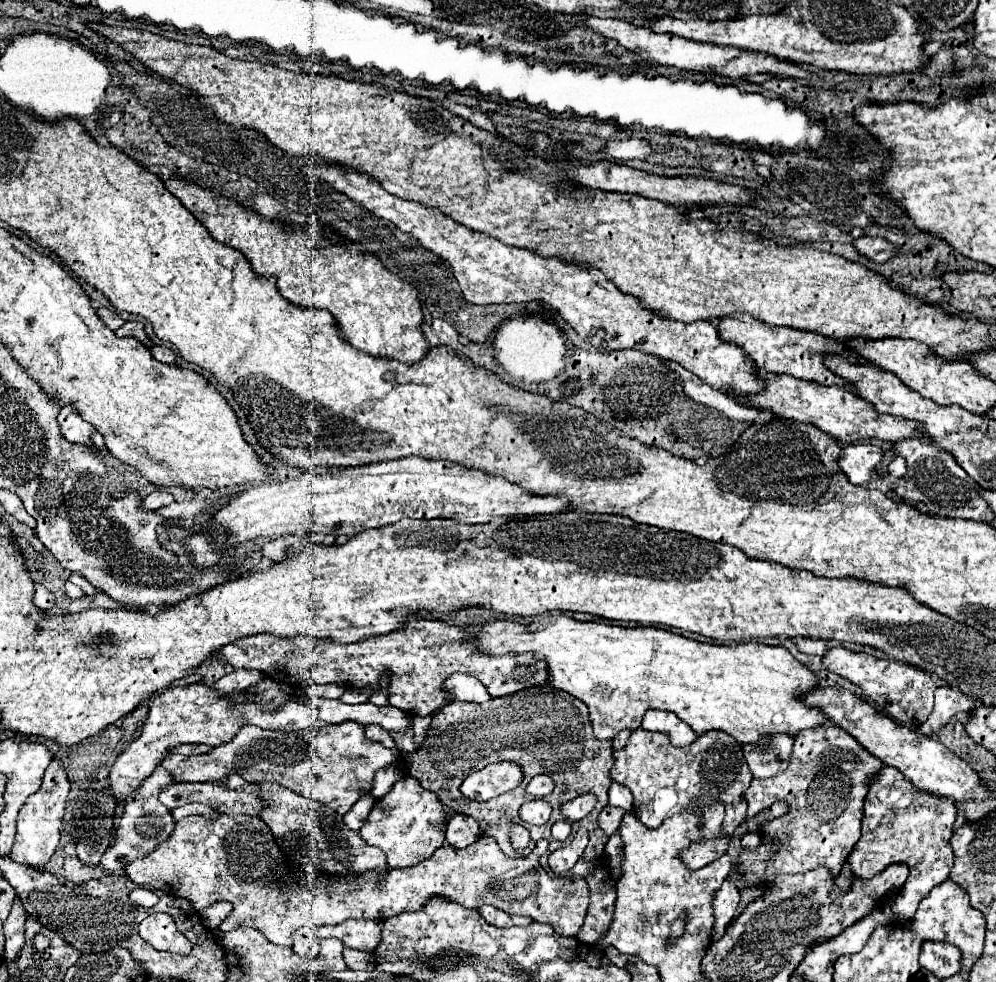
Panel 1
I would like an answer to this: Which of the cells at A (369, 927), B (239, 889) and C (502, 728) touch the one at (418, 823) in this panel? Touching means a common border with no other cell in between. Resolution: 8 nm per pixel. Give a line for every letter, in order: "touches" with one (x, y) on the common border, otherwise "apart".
A: apart
B: touches (418, 862)
C: touches (424, 787)

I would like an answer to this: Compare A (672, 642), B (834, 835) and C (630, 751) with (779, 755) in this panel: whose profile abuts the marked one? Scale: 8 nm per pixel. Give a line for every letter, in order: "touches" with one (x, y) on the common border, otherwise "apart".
A: touches (768, 735)
B: touches (781, 771)
C: touches (746, 762)

